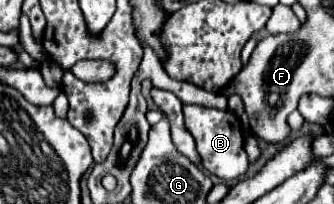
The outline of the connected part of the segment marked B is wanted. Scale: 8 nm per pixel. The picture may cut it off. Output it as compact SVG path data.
M183 104L183 114L185 114L185 126L195 138L197 152L201 156L203 168L223 180L233 180L239 178L247 172L249 160L243 150L243 130L239 118L229 112L229 110L215 110L215 108L205 108L197 104Z

